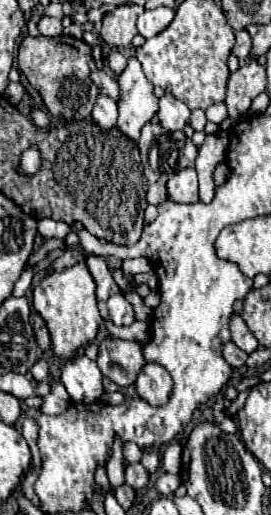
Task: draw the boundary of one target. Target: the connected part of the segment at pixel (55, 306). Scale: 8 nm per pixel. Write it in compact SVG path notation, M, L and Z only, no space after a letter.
M77 262L71 268L65 268L61 272L49 272L47 276L43 276L33 288L33 308L45 320L51 334L53 352L61 358L73 358L77 348L85 346L95 338L101 324L95 300L95 282L85 262Z

